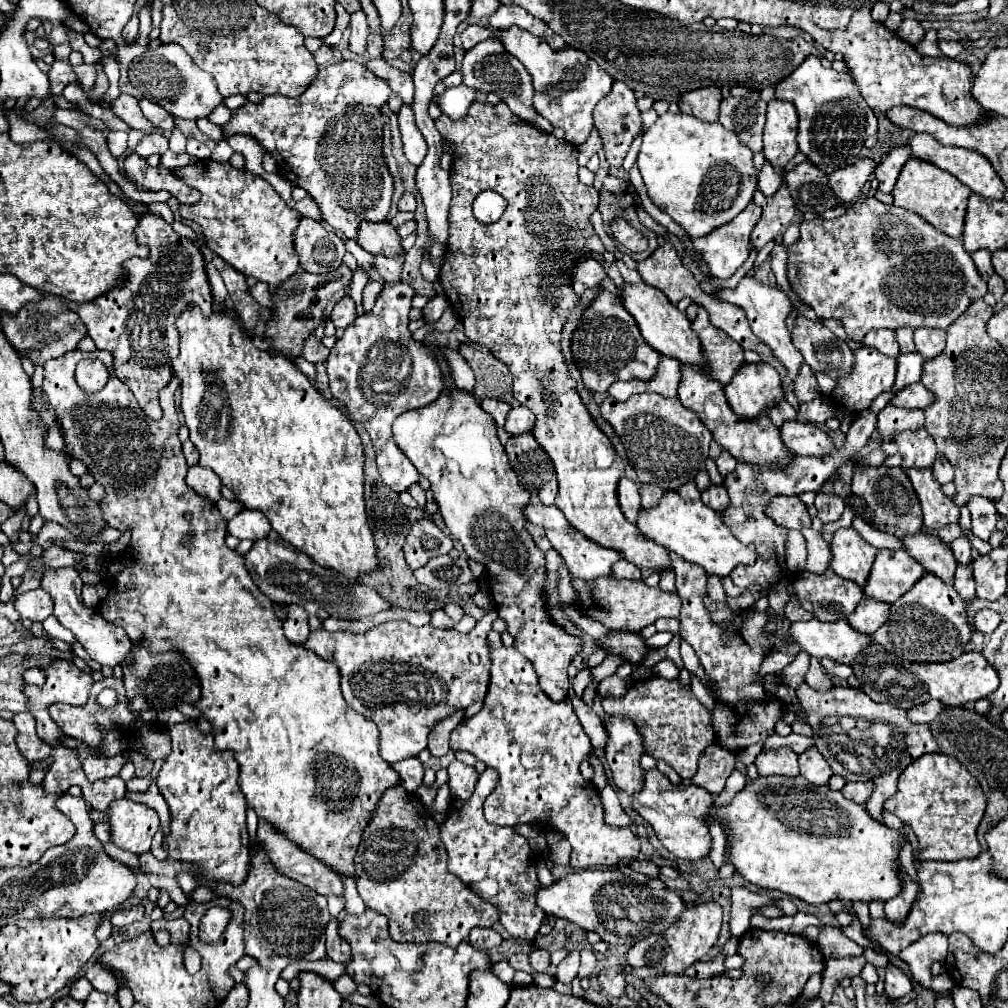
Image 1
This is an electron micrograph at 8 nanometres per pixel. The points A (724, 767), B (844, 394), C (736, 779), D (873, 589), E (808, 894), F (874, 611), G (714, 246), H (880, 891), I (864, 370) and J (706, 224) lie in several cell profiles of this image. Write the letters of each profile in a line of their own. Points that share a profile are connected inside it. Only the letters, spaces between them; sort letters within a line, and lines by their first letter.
A
B I
C
D
E H
F
G
J

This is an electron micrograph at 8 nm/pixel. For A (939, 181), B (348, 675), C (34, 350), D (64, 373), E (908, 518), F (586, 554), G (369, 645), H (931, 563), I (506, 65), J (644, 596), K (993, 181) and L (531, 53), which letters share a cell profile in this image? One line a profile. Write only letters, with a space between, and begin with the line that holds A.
A
B G
C
D
E
F
H
I
J
K
L

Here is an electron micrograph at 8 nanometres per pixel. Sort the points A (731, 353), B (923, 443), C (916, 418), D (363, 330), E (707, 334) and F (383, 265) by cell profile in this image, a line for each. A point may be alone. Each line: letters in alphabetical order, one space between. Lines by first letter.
A E
B
C
D
F

